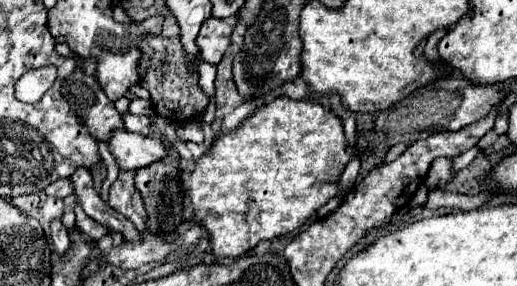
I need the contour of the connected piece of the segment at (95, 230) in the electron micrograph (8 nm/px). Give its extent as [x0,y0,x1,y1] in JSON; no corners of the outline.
[74,203,110,240]

